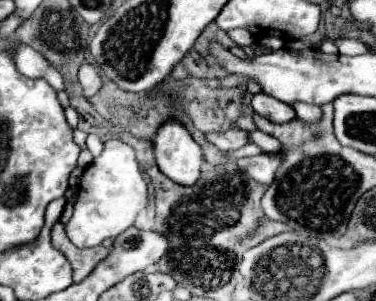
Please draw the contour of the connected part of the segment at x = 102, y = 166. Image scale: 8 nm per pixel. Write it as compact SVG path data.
M110 139L104 143L102 155L98 155L84 169L78 187L78 201L70 221L66 223L66 235L80 249L96 247L108 237L114 239L134 223L138 211L146 205L146 199L148 187L136 161L134 149L120 139Z

